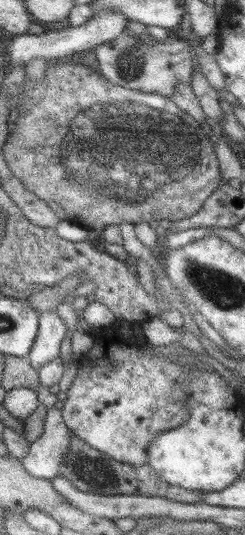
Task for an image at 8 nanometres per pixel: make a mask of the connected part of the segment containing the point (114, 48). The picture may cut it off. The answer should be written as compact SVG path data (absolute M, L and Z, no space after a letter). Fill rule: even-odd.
M174 27L166 33L166 39L162 43L140 42L140 40L128 41L128 35L122 32L112 41L103 43L94 48L94 57L98 63L98 71L103 79L123 88L141 91L144 93L155 93L169 98L178 83L186 83L190 86L190 80L195 73L200 73L210 87L216 92L226 91L224 77L220 67L216 64L215 54L208 54L200 46L201 37L190 30L190 42L184 40L182 28Z

